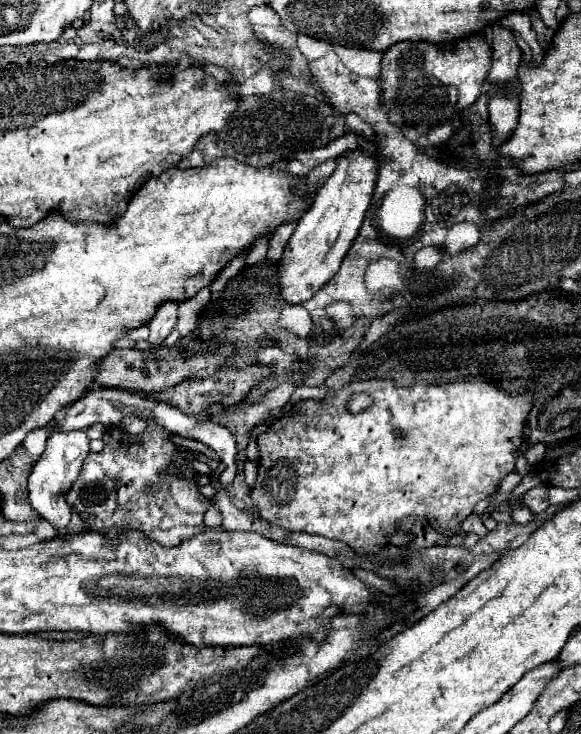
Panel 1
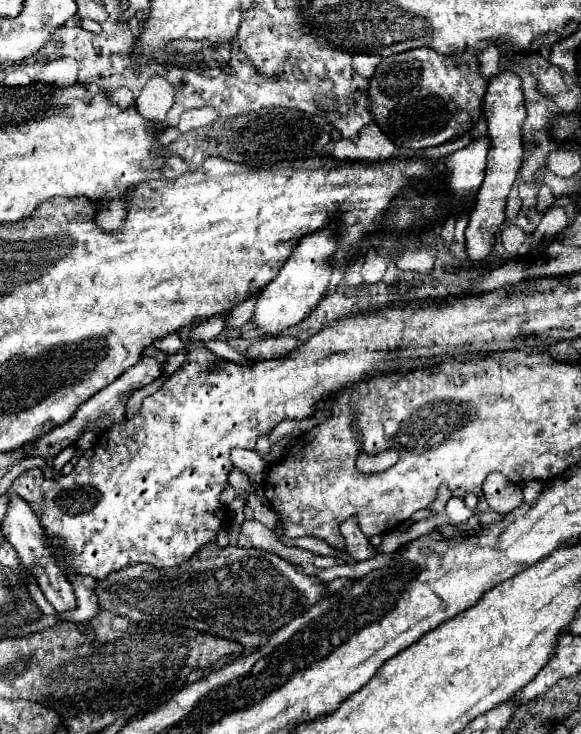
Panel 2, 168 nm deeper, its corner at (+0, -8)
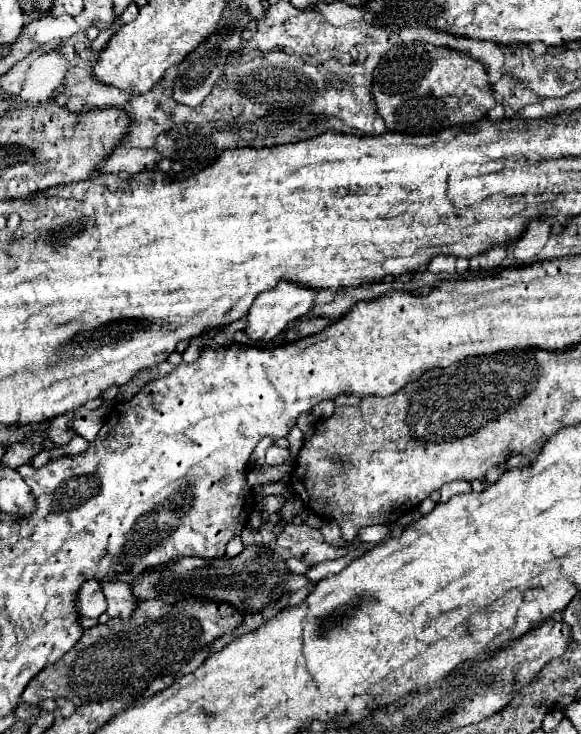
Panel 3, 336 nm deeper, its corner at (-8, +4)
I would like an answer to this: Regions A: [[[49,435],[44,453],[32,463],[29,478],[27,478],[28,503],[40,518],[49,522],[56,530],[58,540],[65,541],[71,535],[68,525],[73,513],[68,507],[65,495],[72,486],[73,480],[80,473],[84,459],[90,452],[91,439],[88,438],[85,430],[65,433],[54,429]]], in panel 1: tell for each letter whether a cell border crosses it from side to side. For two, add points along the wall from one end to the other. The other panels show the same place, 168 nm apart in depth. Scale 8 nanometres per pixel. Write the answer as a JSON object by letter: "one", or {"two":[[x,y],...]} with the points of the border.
{"A":"one"}

